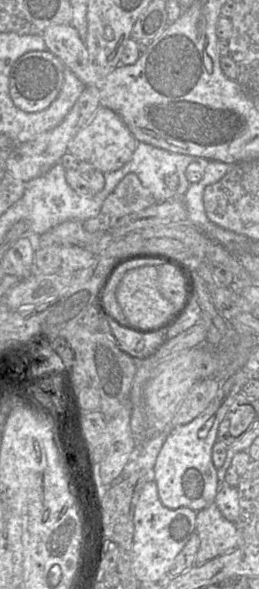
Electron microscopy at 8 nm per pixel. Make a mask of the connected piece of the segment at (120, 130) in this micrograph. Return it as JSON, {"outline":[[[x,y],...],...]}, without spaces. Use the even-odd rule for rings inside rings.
{"outline":[[[100,106],[88,124],[69,142],[67,153],[105,174],[127,164],[133,157],[137,143],[122,119],[112,110]]]}

